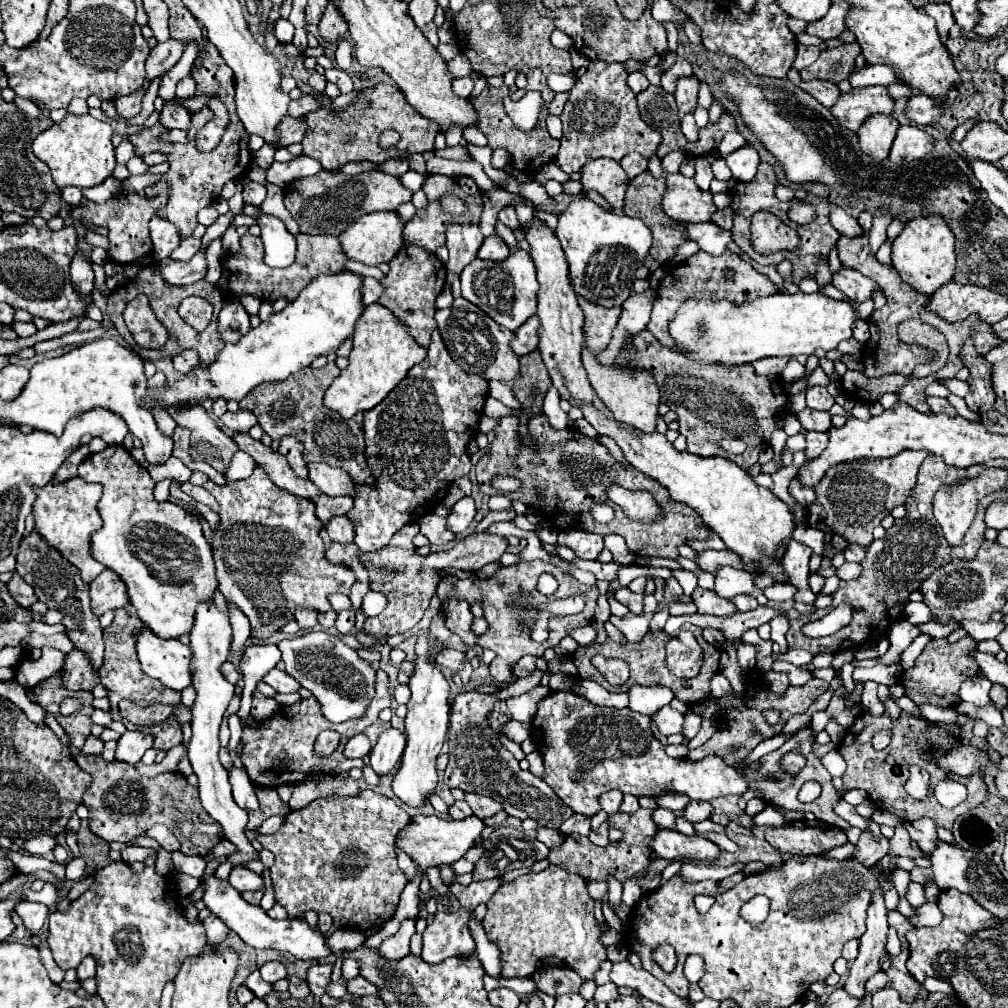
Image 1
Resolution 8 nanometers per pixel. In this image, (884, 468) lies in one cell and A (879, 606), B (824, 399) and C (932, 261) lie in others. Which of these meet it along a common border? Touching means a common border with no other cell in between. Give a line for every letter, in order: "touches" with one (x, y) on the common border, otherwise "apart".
A: touches (916, 479)
B: apart
C: apart

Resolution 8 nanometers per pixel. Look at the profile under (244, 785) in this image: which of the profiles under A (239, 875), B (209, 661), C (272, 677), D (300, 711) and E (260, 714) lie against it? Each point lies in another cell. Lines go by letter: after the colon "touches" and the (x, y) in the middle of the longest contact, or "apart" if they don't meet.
A: apart
B: touches (232, 795)
C: apart
D: touches (250, 777)
E: apart

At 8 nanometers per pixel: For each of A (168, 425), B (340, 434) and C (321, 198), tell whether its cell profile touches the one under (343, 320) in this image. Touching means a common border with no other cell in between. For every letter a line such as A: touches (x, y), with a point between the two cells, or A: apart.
A: touches (162, 408)
B: touches (273, 380)
C: apart

